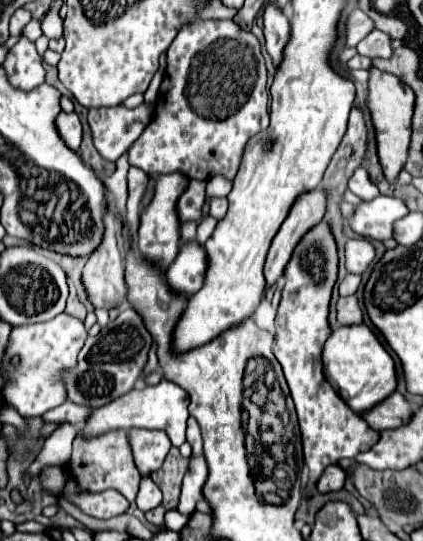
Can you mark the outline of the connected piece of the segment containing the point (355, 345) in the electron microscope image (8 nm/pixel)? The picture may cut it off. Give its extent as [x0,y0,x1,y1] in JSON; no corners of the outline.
[324,325,398,413]

